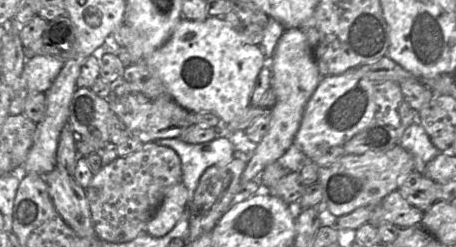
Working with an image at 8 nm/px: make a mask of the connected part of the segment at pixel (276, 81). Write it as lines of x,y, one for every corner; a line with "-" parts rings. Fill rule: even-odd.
301,27
285,29
277,43
270,66
271,87
276,95
276,105
271,114
271,126
263,139
254,145
251,157
241,175
241,185
256,178
267,165
277,161
293,145
305,106
322,79

